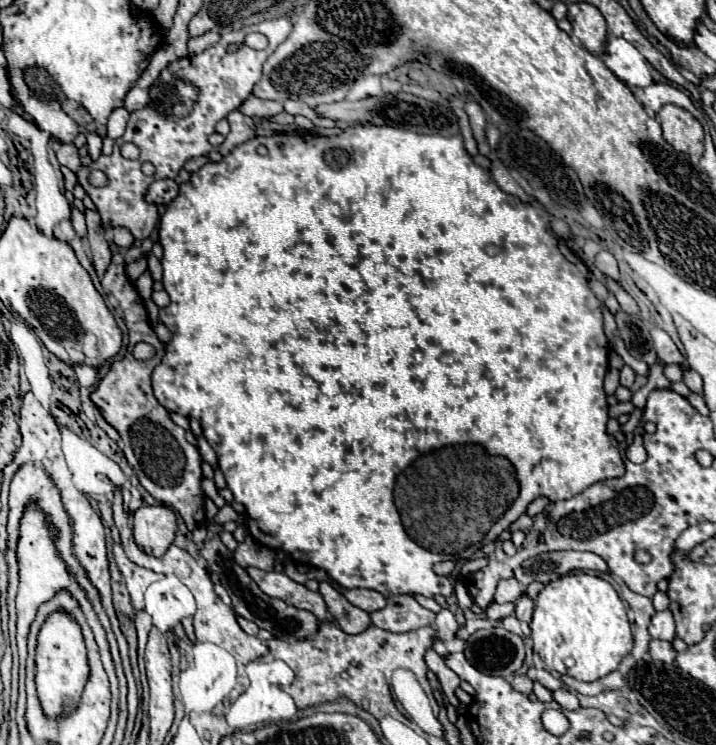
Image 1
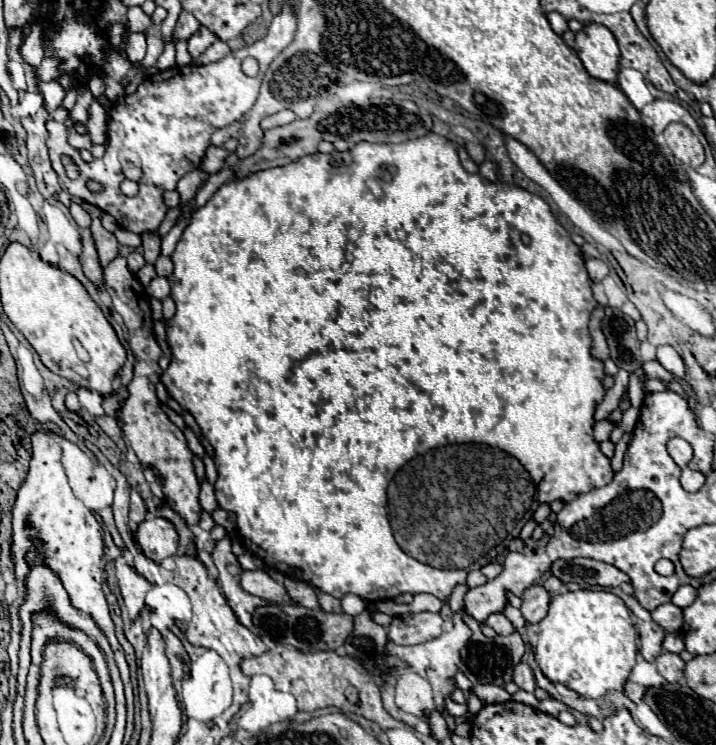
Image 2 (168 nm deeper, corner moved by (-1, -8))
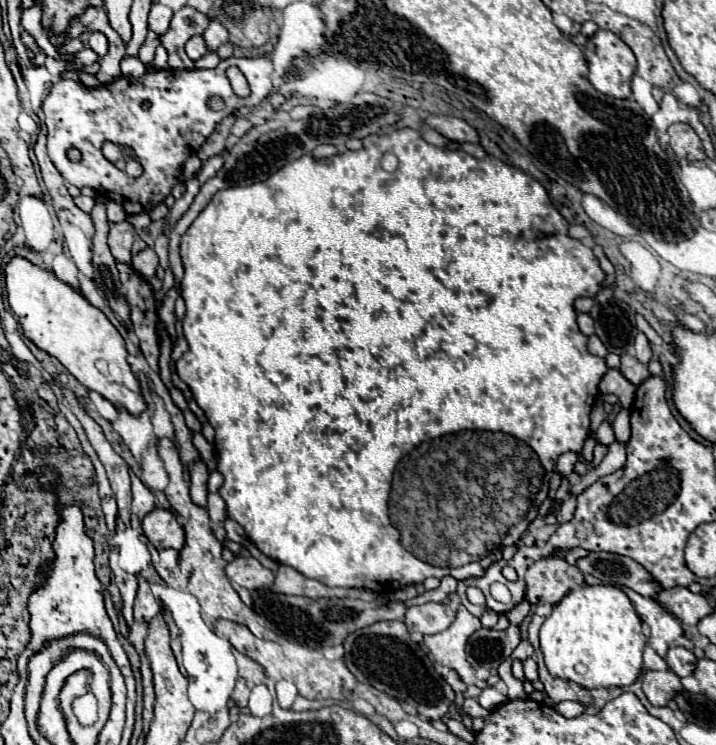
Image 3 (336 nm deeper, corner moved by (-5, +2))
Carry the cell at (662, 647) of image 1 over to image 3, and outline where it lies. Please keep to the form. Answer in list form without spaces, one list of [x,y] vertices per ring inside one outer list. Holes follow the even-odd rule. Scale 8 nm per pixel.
[[[670,648],[666,654],[666,664],[678,676],[690,676],[696,666],[696,656],[686,648]]]

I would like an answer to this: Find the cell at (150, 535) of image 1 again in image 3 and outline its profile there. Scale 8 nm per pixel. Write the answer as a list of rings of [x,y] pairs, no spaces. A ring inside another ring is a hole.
[[[154,508],[142,520],[144,536],[154,544],[156,550],[174,548],[180,550],[184,546],[184,528],[178,524],[176,516],[170,510]]]

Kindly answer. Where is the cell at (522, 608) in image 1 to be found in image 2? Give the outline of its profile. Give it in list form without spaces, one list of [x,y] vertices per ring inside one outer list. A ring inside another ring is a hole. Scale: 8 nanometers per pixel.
[[[532,584],[530,588],[526,588],[522,594],[522,606],[520,606],[526,622],[530,624],[540,622],[548,612],[550,598],[552,598],[550,592],[542,584]]]

